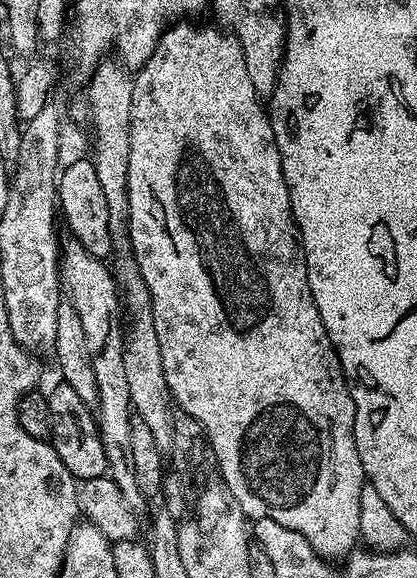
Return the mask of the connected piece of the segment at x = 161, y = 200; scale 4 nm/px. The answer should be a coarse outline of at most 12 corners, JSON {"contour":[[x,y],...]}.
{"contour":[[234,34],[134,72],[131,252],[248,520],[360,542],[355,402]]}

